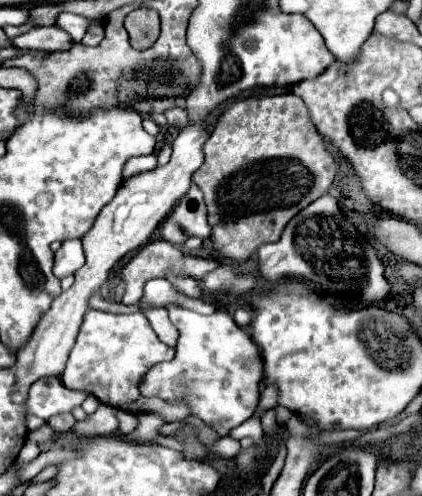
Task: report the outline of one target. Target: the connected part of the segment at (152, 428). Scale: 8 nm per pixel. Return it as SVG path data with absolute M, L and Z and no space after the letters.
M142 414L142 416L138 416L138 428L132 434L128 434L126 438L134 440L134 442L146 442L146 440L158 436L158 428L162 424L164 424L164 420L158 420L158 416Z

